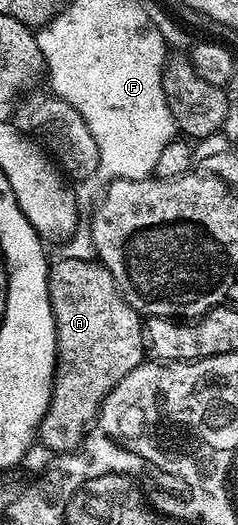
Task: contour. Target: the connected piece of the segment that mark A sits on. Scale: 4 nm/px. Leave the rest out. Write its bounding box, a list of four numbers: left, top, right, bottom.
[37,258,145,454]

